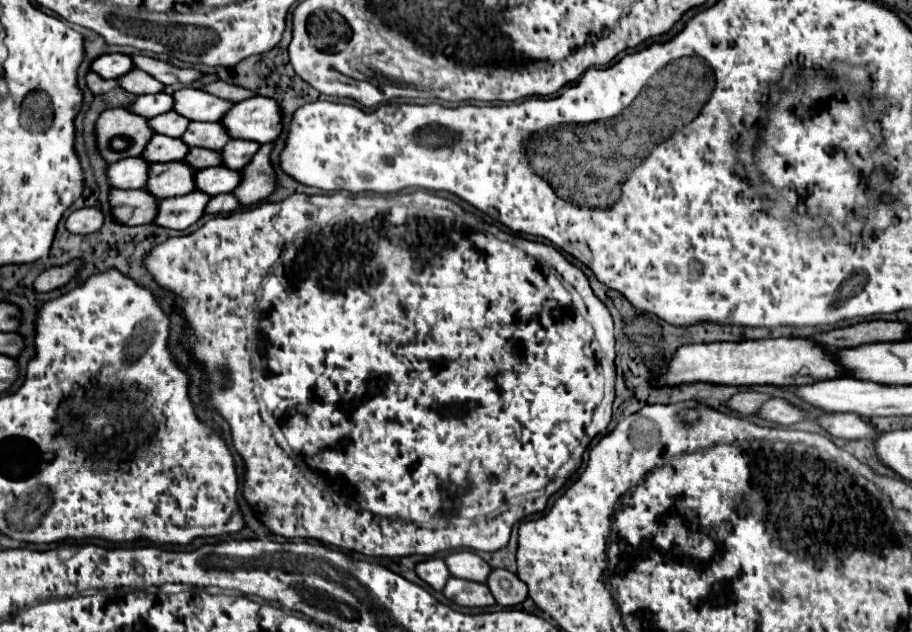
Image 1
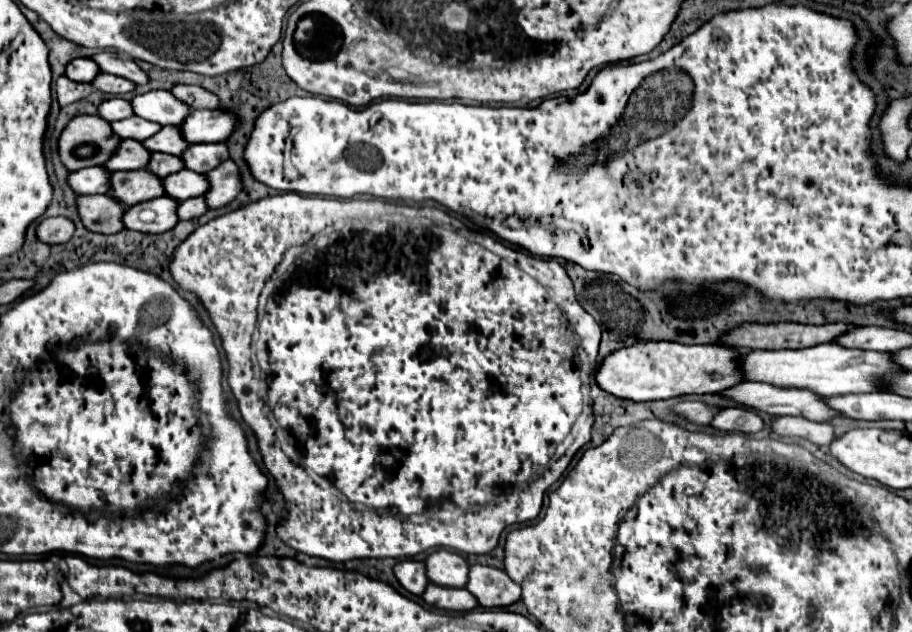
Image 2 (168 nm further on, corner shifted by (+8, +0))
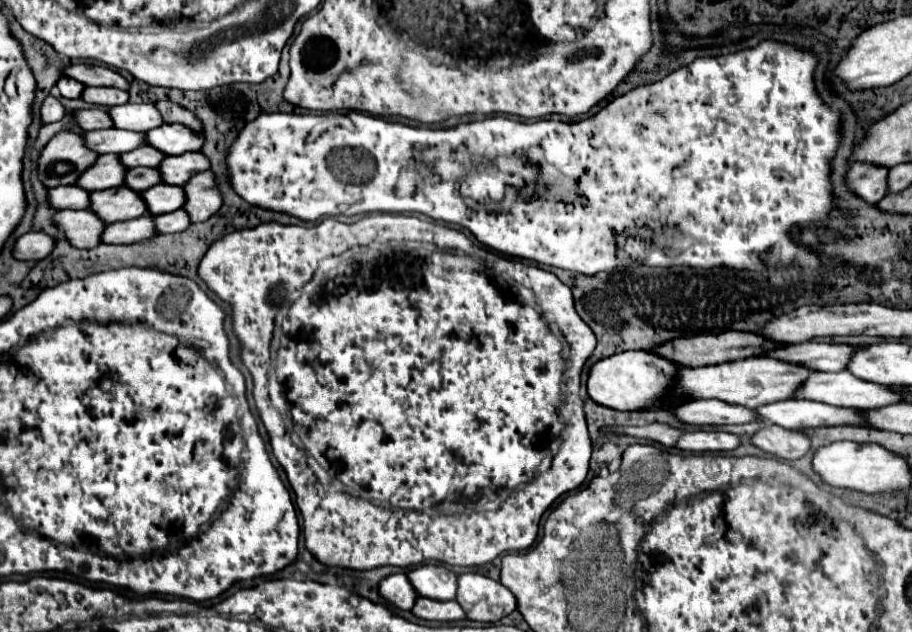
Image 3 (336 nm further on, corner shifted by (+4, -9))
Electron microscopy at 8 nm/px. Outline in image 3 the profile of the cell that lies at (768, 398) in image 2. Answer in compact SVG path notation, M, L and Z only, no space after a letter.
M718 399L704 401L686 401L672 409L672 415L686 425L732 425L732 423L752 423L756 419L752 409L728 405Z

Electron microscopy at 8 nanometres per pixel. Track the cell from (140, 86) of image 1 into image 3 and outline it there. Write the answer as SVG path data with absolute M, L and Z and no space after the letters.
M84 87L80 99L92 105L114 107L114 105L124 105L124 103L110 103L110 101L128 101L128 91L114 89L114 87Z

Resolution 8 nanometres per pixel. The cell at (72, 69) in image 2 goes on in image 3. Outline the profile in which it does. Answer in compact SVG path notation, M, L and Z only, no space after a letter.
M60 77L60 79L58 79L58 83L56 83L56 87L58 87L60 95L62 95L62 97L66 97L66 99L78 99L78 97L80 97L80 93L82 93L82 89L84 89L78 81L68 79L68 77Z

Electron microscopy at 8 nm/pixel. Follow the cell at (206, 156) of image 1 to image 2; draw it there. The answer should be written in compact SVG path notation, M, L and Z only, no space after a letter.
M154 152L152 160L148 164L148 170L158 174L160 178L164 178L172 172L178 172L182 168L184 168L184 162L180 160L180 156L168 156L168 154L162 154L162 152Z

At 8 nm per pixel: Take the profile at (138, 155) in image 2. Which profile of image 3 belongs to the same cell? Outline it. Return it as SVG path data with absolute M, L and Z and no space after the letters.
M100 155L96 165L92 165L92 169L86 169L78 177L76 185L88 189L90 193L100 189L112 189L124 183L124 173L126 167L118 161L118 155Z

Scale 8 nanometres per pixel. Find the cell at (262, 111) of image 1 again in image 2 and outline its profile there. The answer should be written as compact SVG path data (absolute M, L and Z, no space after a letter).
M224 108L216 110L194 110L182 128L182 136L190 144L200 144L200 142L224 142L234 130L240 120L232 116L232 112L224 112Z

